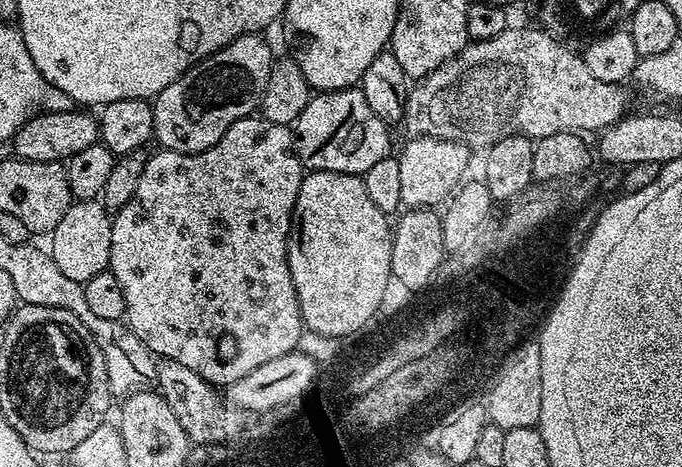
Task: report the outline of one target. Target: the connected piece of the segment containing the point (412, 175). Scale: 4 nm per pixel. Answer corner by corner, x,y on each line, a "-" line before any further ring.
418,136
407,141
398,159
402,166
402,205
409,208
432,208
443,205
465,179
470,149
459,140
439,140
437,136

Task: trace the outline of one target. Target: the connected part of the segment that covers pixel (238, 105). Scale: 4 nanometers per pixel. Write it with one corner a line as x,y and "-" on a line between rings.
249,34
240,36
225,48
219,48
204,60
186,69
170,86
166,86
151,101
154,110
154,130
152,135
161,149
170,152
204,152
214,146
242,118
253,115
263,105
266,94
266,82
270,78
274,53
263,40
263,35

